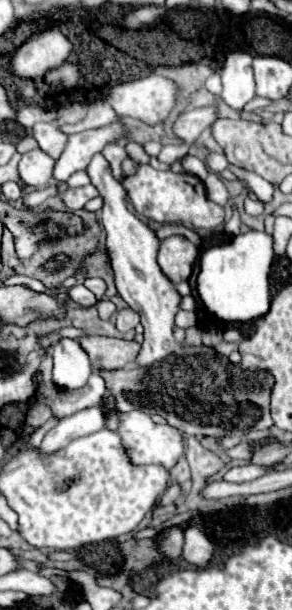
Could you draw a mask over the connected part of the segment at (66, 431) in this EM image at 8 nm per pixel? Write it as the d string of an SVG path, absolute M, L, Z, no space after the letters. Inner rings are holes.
M101 406L89 408L89 410L81 410L69 418L63 418L61 422L57 422L57 426L53 430L47 432L47 436L41 442L41 454L53 454L61 448L65 448L71 440L93 434L97 430L101 430L105 426L105 418L101 412Z

